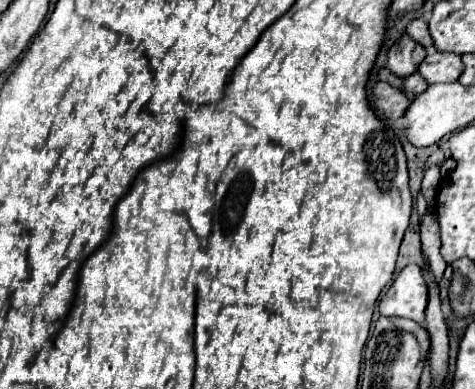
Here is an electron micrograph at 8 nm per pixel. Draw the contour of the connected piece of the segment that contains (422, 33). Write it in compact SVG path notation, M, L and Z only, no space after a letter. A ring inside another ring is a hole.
M412 19L406 27L406 33L416 41L416 43L422 43L424 47L432 45L432 39L430 39L430 33L428 33L428 25L422 21L422 19Z

